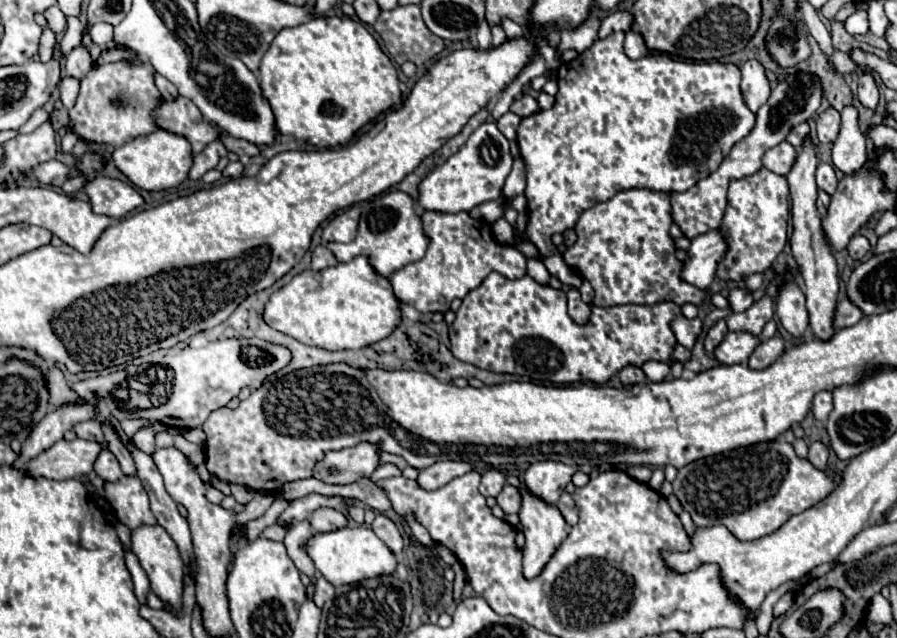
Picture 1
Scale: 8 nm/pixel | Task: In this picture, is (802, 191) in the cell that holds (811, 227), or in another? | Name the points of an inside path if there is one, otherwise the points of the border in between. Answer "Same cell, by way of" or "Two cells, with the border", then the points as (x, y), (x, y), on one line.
Same cell, by way of (811, 215)

